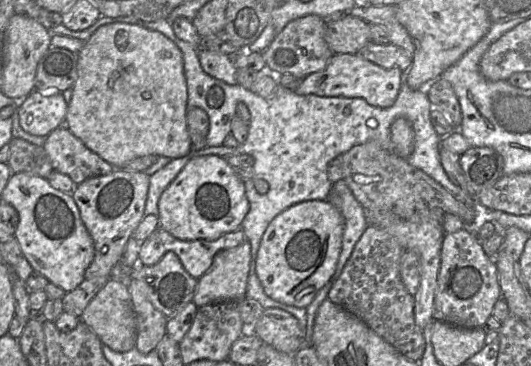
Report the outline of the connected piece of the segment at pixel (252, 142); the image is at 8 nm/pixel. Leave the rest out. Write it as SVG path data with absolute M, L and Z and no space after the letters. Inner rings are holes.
M100 16L99 19L92 26L82 31L69 30L62 23L56 23L48 31L50 31L51 36L61 35L66 37L72 37L86 42L99 27L111 23L134 24L149 30L158 31L178 46L183 55L184 74L187 83L187 111L191 108L198 107L203 109L209 117L209 131L206 137L207 147L216 147L223 145L225 138L228 134L231 133L231 122L233 117L236 115L237 105L239 103L244 103L247 106L250 113L250 123L247 139L244 143L239 144L237 147L226 147L225 145L223 145L224 148L231 150L232 155L248 154L252 156L254 159L252 165L252 176L251 178L243 181L245 195L249 203L249 209L241 223L240 229L244 233L245 240L250 244L251 255L245 297L257 301L264 309L279 308L294 316L298 320L302 330L305 332L305 344L303 346L312 346L313 326L317 310L321 303L328 297L328 293L332 285L336 282L336 280L342 273L342 270L346 262L352 254L354 246L356 245L356 243L358 242L358 240L360 239L360 237L369 225L367 213L365 212L361 204L357 201L357 199L354 197L345 180L341 179L335 183L332 183L328 179L327 169L329 164L334 159L346 153L352 147L364 144L370 140L378 142L379 145L387 151L393 151L393 144L391 141L391 125L397 118L404 117L411 122L415 132L415 150L411 156L406 158L407 162L410 165L425 172L427 175L429 175L435 181L441 184L444 188L446 188L450 193L452 193L452 195L456 196L451 191L456 190L456 185L450 180L449 176L447 175L446 171L444 170L441 164L439 152L441 146L441 136L439 136L439 134L435 131L431 122L430 115L432 105L429 101L426 90L412 90L406 83L407 75L405 75L405 81L401 85L401 89L399 91L395 103L388 108L371 106L364 99L361 98L321 97L312 94L298 95L295 93L295 91L287 89L281 86L280 84L278 84L278 88L272 96L268 98L263 98L251 92L250 90L245 89L239 83L236 85L229 85L223 82L222 80L213 78L206 74L202 69L199 61L198 49L194 48L189 43L177 38L177 36L174 34L172 24L168 21L168 19L144 22L133 16L120 16L116 18ZM213 86L219 86L224 91L224 102L222 106L220 106L219 108L212 108L207 103L208 92ZM255 179L262 179L268 183L268 190L266 193L259 194L256 191L254 187ZM332 191L333 194L337 194L341 199L340 212L345 221L341 251L334 274L332 275L330 280L317 292L312 302L306 308L290 306L273 300L263 291L263 288L255 272L255 258L257 250L260 244L260 240L267 226L279 213L283 212L288 207L300 203L302 201L328 199Z

